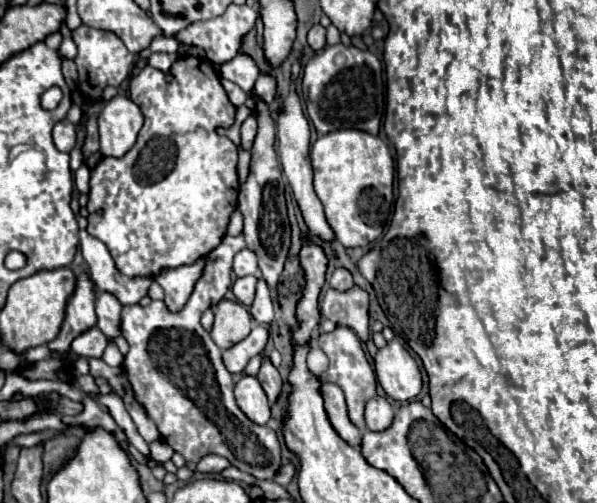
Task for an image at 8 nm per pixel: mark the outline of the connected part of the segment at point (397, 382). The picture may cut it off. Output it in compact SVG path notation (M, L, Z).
M398 338L378 350L376 378L384 392L398 402L408 402L422 390L420 368Z

